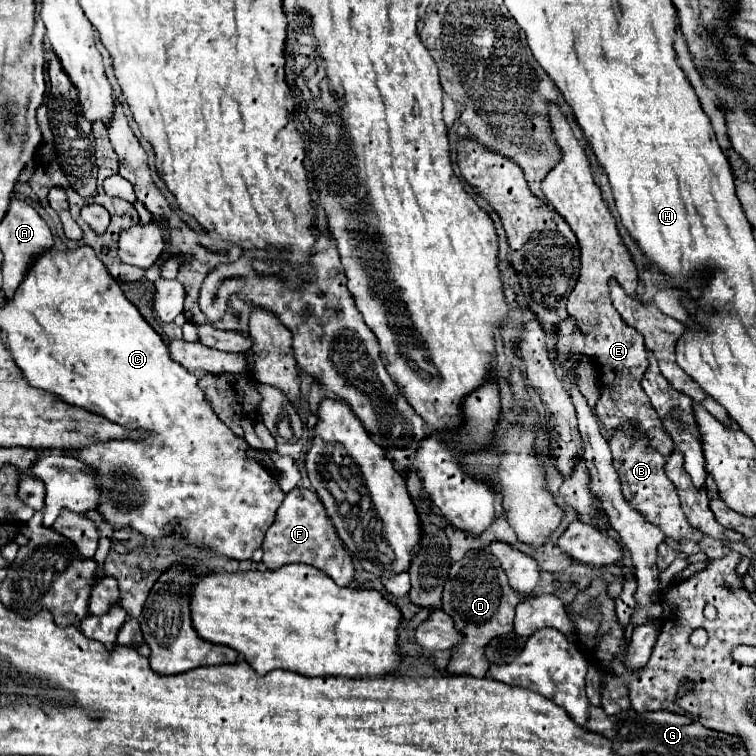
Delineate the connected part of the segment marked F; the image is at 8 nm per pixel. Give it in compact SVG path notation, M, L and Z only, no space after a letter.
M295 487L285 495L285 501L277 511L275 523L269 527L261 547L265 551L261 563L267 569L279 569L289 563L305 563L329 573L329 577L337 585L355 587L355 563L351 559L351 553L347 551L345 543L339 539L331 519L325 513L325 507L317 499L317 495L309 489Z

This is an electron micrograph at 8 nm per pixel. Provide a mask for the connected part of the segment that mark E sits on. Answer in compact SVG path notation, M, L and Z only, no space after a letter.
M553 101L547 103L549 107L549 127L551 127L551 139L559 147L561 159L559 163L545 175L543 179L543 193L545 199L555 207L559 215L565 217L573 233L577 235L579 249L581 249L581 271L575 289L567 297L567 311L573 315L579 323L579 329L587 335L585 341L585 355L591 357L593 363L601 369L601 399L597 401L595 413L599 421L607 429L619 429L627 423L639 423L641 431L647 433L651 447L655 447L665 457L673 451L671 437L667 431L663 431L661 419L657 411L651 407L651 401L647 399L641 379L647 369L647 349L643 343L643 335L639 335L633 327L627 327L623 319L619 319L619 313L615 311L611 297L609 297L609 279L615 277L619 285L629 293L635 295L639 287L639 275L635 269L635 263L631 261L631 255L617 231L615 217L611 215L609 207L605 205L599 187L593 181L589 159L585 155L585 149L575 139L571 121L561 111L561 107Z

